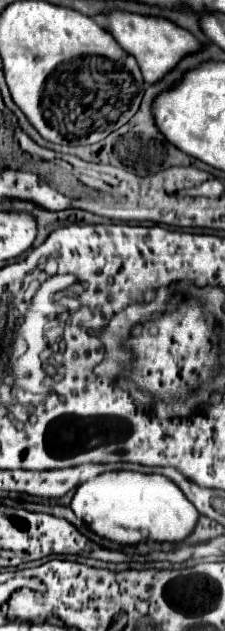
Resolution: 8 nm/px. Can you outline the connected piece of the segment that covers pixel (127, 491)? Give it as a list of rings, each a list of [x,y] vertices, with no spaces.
[[[130,470],[104,472],[76,488],[72,510],[80,516],[92,532],[118,544],[138,544],[144,538],[178,542],[186,538],[198,520],[198,510],[186,496],[160,474],[142,474]]]

